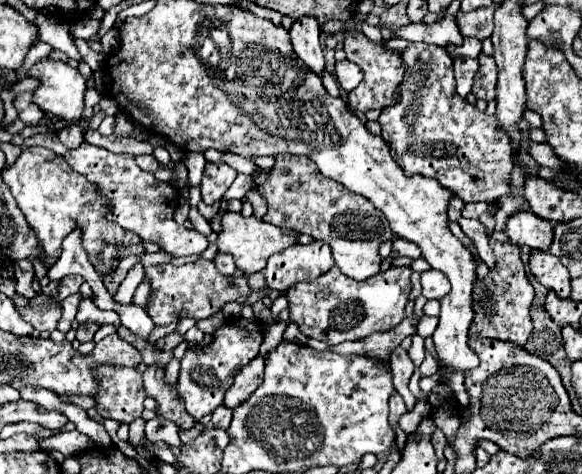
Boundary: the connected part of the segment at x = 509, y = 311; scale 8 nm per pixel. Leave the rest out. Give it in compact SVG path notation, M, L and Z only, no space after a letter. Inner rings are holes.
M485 213L483 217L479 217L479 221L483 223L483 227L489 235L489 243L491 243L491 249L495 255L495 267L489 271L485 281L481 281L481 279L475 281L475 287L473 287L475 317L469 327L469 337L501 339L501 341L509 341L517 347L523 347L527 337L533 331L531 317L529 317L529 309L531 309L531 301L533 301L533 287L527 281L527 273L525 273L525 267L519 257L519 247L515 243L499 243L495 239L491 239L493 229L495 229L495 213Z

